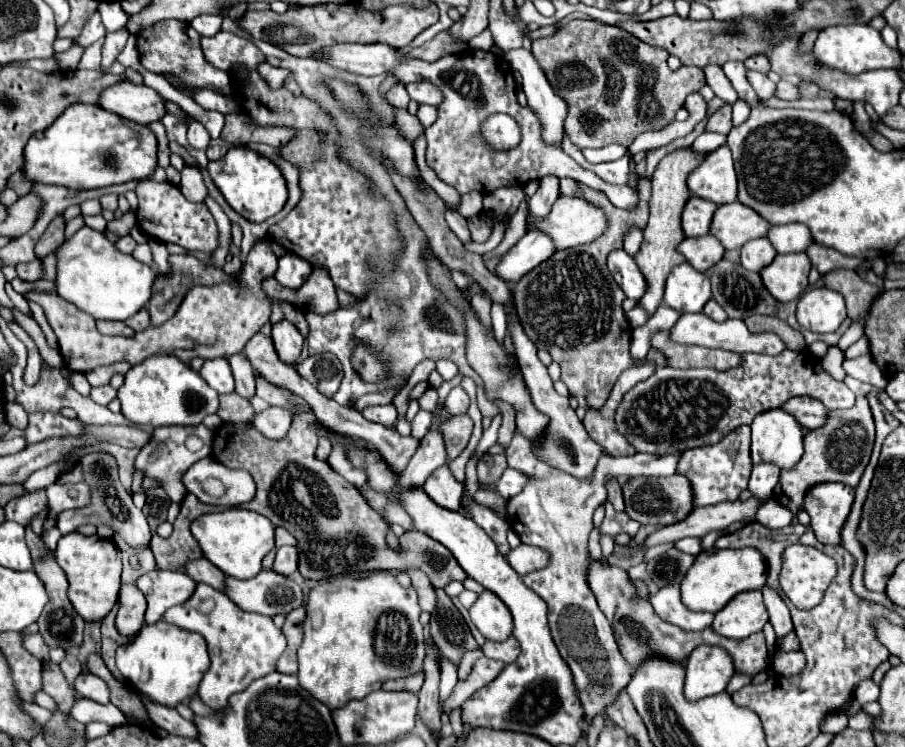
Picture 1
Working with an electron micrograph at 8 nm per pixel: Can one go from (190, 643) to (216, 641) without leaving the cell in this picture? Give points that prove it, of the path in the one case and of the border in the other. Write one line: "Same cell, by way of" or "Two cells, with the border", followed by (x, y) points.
Two cells, with the border (161, 621), (167, 624), (174, 624), (183, 630), (200, 634), (207, 643), (210, 666), (203, 674), (203, 679), (199, 684), (196, 695)

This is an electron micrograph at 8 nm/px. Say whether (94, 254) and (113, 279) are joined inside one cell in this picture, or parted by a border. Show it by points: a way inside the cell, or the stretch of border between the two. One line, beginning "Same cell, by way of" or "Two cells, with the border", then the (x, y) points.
Same cell, by way of (102, 267)

